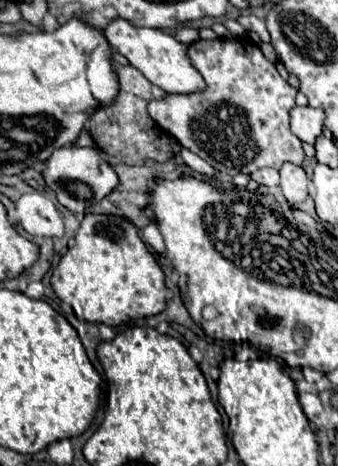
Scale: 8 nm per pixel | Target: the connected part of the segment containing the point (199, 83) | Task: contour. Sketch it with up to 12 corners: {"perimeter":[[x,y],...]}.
{"perimeter":[[122,18],[104,34],[168,94],[206,88],[188,44]]}

